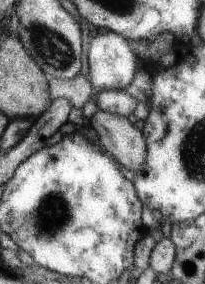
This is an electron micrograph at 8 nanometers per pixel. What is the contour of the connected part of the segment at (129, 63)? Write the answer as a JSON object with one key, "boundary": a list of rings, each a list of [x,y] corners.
{"boundary":[[[112,31],[99,33],[91,39],[87,65],[89,82],[97,94],[101,91],[123,91],[132,84],[140,68],[133,45]]]}

